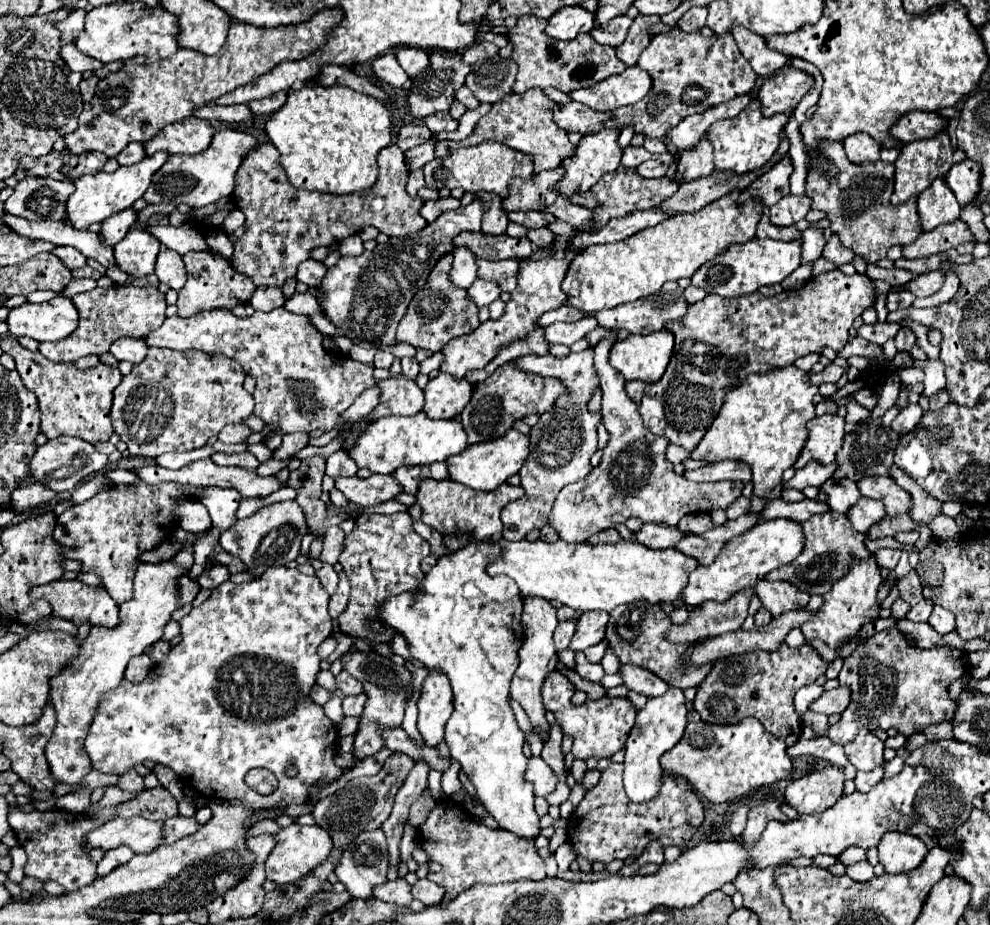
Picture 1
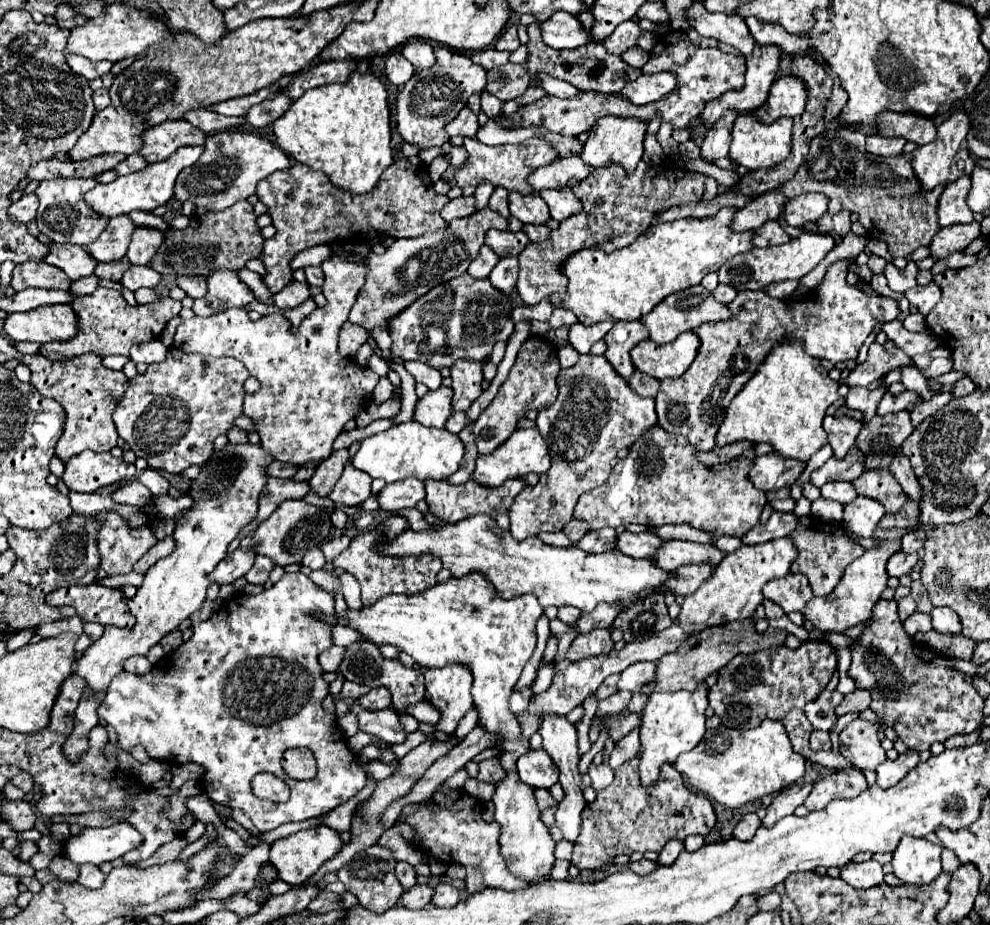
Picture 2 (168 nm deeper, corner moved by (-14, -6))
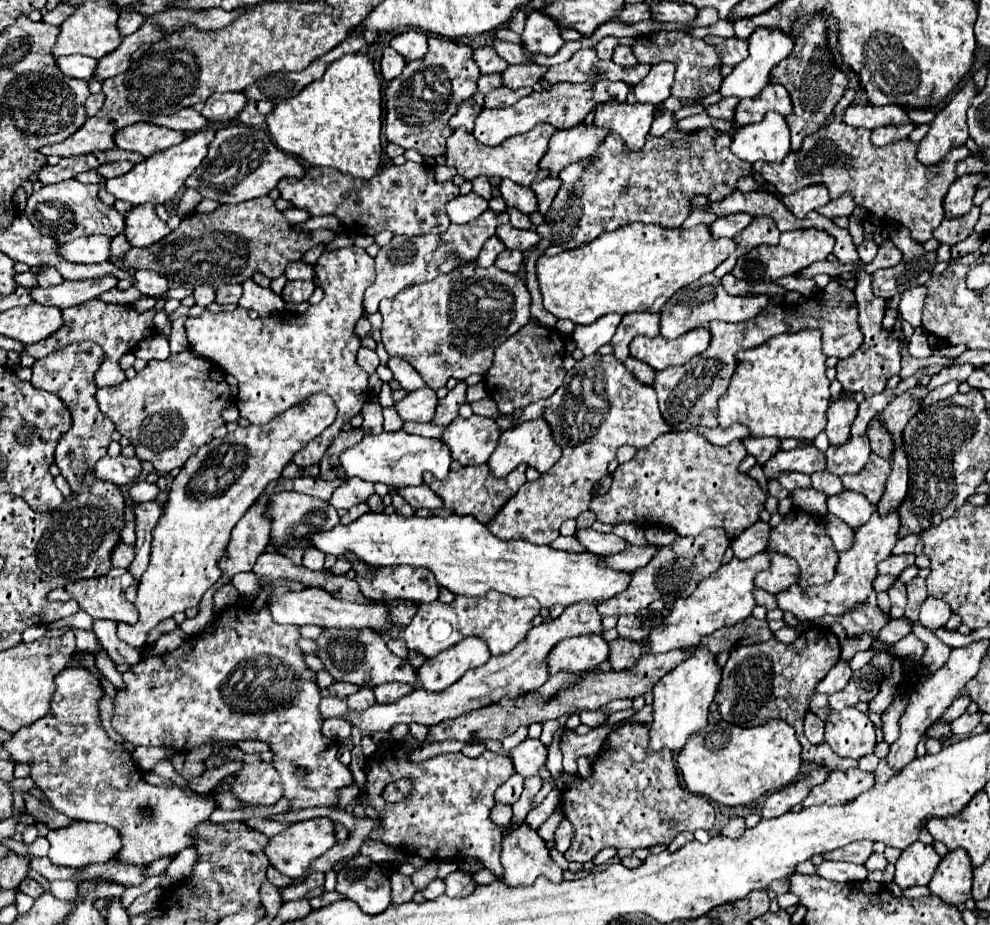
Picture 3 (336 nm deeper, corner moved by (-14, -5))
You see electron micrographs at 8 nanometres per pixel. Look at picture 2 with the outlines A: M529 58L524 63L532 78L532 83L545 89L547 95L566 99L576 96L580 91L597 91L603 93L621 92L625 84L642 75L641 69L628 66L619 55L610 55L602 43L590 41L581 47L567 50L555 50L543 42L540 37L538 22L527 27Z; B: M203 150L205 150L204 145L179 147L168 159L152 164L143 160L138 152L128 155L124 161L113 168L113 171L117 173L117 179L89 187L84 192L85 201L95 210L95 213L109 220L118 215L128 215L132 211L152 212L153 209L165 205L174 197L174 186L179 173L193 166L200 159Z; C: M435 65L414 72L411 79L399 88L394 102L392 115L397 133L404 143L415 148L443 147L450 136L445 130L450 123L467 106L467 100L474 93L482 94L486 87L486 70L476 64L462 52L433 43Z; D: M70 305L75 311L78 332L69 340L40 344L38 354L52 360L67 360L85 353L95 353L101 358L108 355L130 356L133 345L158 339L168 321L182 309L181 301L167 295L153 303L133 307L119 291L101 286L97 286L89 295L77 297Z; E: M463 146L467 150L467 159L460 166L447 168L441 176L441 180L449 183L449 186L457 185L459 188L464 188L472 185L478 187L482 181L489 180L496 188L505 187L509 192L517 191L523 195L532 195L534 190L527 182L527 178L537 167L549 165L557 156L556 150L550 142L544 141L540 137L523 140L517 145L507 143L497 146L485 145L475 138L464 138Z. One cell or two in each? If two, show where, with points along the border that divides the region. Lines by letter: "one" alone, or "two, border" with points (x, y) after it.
A: two, border (536, 83), (535, 75), (541, 71), (548, 73), (554, 78), (566, 80), (580, 90)
B: two, border (148, 164), (139, 170), (118, 176)
C: one
D: one
E: one

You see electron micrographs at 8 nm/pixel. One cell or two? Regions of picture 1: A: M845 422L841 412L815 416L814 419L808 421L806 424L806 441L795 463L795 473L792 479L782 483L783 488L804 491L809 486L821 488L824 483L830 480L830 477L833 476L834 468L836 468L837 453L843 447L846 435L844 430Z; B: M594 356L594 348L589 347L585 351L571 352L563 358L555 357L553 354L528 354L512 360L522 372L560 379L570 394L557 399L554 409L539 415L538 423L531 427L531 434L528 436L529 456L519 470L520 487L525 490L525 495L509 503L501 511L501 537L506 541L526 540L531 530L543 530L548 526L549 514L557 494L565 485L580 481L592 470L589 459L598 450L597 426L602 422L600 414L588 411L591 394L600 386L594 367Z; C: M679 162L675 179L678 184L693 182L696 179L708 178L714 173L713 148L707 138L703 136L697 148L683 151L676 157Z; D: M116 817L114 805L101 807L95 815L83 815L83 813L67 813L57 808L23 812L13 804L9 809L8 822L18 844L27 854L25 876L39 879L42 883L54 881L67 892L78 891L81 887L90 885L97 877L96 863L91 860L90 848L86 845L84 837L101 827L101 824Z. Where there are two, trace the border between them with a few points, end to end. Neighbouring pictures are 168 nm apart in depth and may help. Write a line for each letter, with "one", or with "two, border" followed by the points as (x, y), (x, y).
A: two, border (835, 463), (823, 465), (816, 461), (810, 461), (805, 466), (795, 470)
B: one
C: one
D: one

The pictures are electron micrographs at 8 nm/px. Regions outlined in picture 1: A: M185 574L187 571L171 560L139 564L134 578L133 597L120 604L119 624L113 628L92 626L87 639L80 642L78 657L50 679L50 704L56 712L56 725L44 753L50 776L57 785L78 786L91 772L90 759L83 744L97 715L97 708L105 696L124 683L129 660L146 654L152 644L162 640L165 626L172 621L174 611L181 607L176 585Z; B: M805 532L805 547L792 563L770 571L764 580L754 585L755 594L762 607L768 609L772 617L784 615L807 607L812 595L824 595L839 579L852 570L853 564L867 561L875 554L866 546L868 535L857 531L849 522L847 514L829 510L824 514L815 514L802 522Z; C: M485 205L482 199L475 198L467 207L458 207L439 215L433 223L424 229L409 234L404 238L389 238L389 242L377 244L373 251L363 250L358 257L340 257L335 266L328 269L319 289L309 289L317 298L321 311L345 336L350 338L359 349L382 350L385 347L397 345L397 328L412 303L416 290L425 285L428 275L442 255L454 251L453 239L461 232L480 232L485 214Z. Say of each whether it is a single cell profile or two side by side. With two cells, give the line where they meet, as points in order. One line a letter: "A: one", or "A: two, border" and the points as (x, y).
A: one
B: two, border (764, 580), (784, 580), (801, 590), (805, 590), (810, 595)
C: one

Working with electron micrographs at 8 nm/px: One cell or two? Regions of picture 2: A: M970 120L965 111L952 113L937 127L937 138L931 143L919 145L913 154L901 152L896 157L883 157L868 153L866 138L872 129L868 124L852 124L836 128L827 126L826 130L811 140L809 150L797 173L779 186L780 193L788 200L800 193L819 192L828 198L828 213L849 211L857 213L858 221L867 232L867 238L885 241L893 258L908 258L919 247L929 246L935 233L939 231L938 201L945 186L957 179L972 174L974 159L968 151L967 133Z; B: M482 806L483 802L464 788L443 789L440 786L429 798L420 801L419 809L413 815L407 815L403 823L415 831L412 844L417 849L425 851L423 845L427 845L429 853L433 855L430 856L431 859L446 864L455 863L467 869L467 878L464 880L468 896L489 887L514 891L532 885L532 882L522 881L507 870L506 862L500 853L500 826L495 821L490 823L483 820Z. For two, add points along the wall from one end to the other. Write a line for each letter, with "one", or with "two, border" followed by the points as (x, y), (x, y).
A: two, border (912, 154), (911, 166), (920, 186), (924, 190), (939, 184), (944, 186)
B: one

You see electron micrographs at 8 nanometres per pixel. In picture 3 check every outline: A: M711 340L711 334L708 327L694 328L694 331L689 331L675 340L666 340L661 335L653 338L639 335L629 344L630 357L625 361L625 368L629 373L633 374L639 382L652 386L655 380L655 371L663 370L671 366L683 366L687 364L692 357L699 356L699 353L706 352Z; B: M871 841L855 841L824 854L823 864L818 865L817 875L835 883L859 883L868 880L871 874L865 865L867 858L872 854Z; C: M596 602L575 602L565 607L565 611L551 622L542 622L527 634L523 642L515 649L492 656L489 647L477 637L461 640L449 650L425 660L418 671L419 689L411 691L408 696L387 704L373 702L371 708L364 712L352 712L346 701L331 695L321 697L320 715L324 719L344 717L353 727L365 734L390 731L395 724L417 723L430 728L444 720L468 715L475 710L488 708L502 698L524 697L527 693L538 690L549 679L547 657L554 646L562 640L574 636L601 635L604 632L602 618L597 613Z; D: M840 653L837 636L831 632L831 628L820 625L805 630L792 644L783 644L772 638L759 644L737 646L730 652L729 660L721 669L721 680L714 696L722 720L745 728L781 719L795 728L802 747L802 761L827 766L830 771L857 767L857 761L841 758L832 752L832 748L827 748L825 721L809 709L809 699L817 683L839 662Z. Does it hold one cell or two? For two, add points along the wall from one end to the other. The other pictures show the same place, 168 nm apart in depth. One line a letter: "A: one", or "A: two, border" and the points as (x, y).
A: two, border (630, 357), (648, 363), (655, 370)
B: two, border (825, 860), (844, 860), (864, 864)
C: two, border (491, 654), (484, 663), (472, 667), (456, 681), (440, 691), (429, 691), (421, 687)
D: two, border (808, 708), (803, 718), (803, 733), (815, 744), (824, 743)

